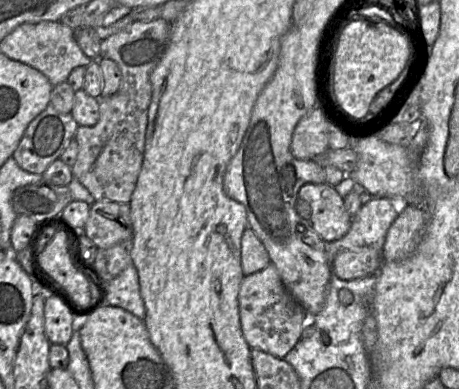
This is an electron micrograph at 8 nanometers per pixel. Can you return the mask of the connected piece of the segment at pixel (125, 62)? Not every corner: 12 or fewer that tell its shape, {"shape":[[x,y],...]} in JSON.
{"shape":[[133,21],[103,39],[122,80],[76,130],[71,172],[95,201],[130,202],[151,74],[171,23]]}

